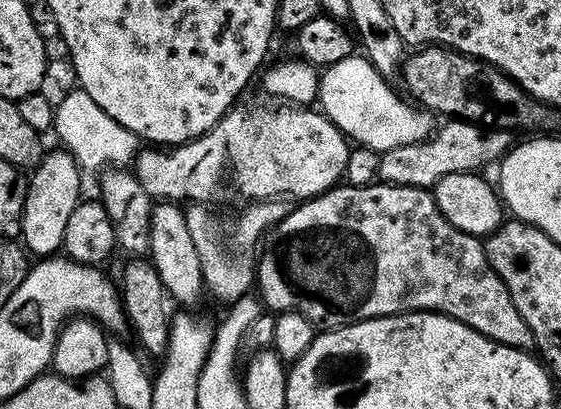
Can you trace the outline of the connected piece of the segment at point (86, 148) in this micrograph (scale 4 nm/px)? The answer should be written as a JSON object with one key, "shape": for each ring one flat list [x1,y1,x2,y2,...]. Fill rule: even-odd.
{"shape":[[77,87,69,92,66,97,55,107,53,115,53,129,60,144,64,150,70,154,80,166,82,170,95,169,94,171,102,171,110,167,125,167,125,164,132,162,139,152,139,139,131,131,127,131,127,127,123,127,119,123,115,123,115,119,111,119,111,115,107,115,103,111,103,107,99,107,99,103,95,103,95,99,91,99,91,95,87,95,85,90]]}

